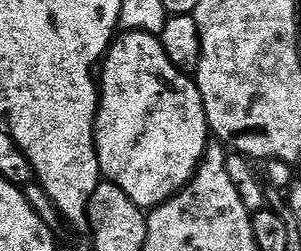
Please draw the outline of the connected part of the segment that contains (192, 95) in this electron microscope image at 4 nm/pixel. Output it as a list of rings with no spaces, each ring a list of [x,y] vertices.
[[[123,31],[106,49],[101,68],[98,117],[94,123],[100,170],[138,208],[159,208],[192,179],[211,139],[200,90],[170,61],[161,39],[147,32]]]

